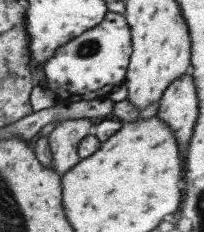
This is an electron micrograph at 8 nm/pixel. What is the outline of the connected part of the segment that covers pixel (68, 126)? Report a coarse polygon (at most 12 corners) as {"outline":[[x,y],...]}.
{"outline":[[68,119],[48,133],[51,170],[60,176],[81,159],[77,146],[95,121]]}

